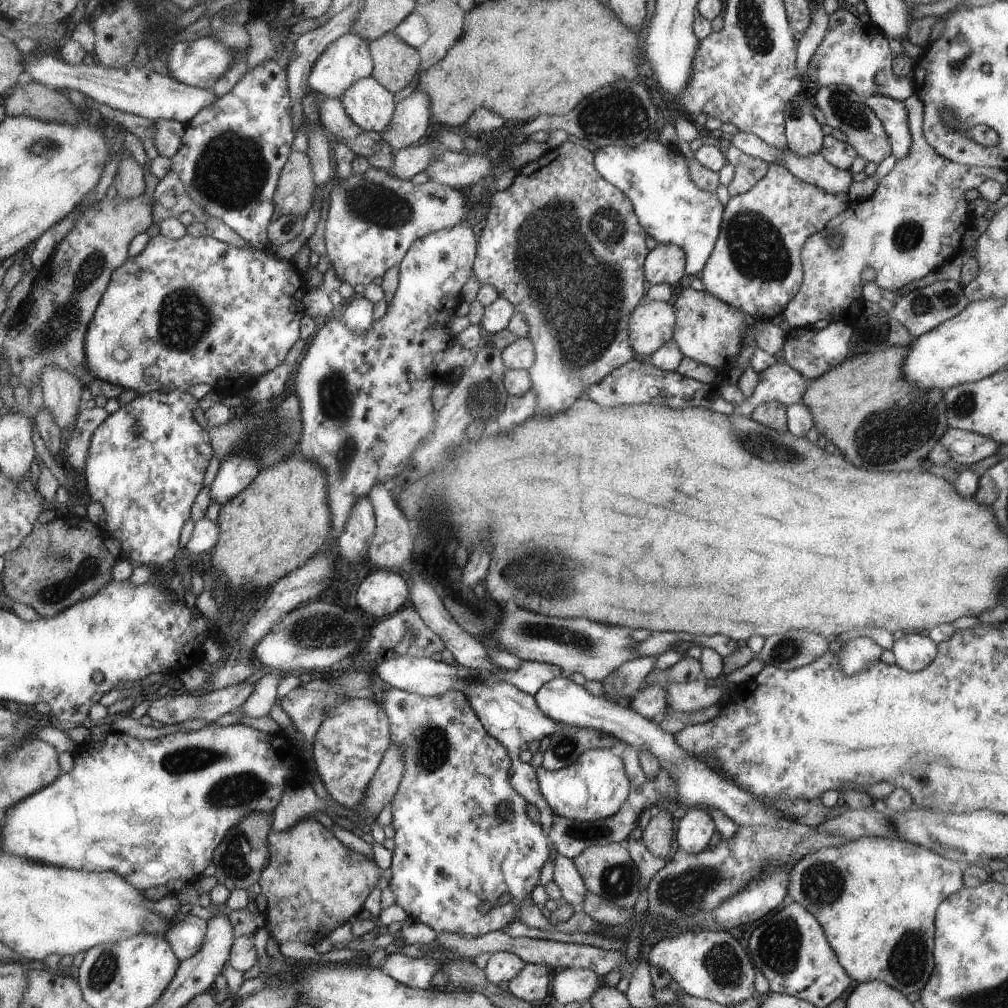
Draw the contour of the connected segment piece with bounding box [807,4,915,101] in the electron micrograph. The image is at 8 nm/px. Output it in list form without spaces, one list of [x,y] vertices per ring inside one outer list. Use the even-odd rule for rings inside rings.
[[[840,7],[829,16],[829,27],[822,42],[814,52],[807,67],[807,75],[821,85],[846,85],[863,97],[882,95],[905,101],[914,94],[912,80],[892,72],[894,54],[888,39],[874,23],[862,24],[852,11]]]

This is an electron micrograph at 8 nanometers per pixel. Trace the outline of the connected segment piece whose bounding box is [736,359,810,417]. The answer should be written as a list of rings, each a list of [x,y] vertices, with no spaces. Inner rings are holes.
[[[778,359],[775,364],[759,372],[753,395],[749,398],[745,397],[745,401],[736,409],[736,412],[750,417],[751,412],[760,403],[768,401],[778,401],[788,407],[801,400],[809,384],[808,379]]]

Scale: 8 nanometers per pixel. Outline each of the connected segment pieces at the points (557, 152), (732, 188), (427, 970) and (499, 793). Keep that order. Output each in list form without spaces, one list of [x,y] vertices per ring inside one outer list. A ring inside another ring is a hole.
[[[565,141],[560,146],[548,150],[535,164],[528,164],[516,172],[510,187],[503,191],[494,190],[490,211],[486,218],[486,225],[480,234],[478,243],[477,262],[474,263],[474,274],[482,285],[492,285],[498,289],[499,296],[507,298],[516,308],[516,312],[524,313],[529,322],[528,338],[535,348],[534,364],[528,369],[532,389],[537,392],[537,410],[534,415],[547,417],[569,409],[571,404],[581,398],[581,392],[586,392],[592,383],[604,379],[615,368],[628,363],[632,358],[629,343],[629,318],[634,308],[644,296],[645,264],[644,258],[648,248],[644,243],[648,234],[638,221],[634,213],[632,202],[620,189],[606,181],[594,167],[594,153],[588,148],[572,141]]]
[[[734,145],[728,149],[726,159],[729,164],[733,165],[735,170],[732,181],[727,187],[730,196],[750,190],[769,172],[769,162],[746,155]]]
[[[392,953],[387,955],[381,969],[406,988],[428,989],[434,974],[441,970],[441,962],[430,956],[412,958],[403,953]]]
[[[393,688],[383,693],[382,706],[386,711],[390,723],[391,742],[398,745],[403,750],[403,757],[405,760],[405,771],[403,772],[402,780],[396,789],[396,794],[392,799],[391,805],[393,808],[393,819],[395,834],[393,841],[395,847],[392,855],[392,878],[389,882],[389,887],[394,896],[396,896],[395,903],[402,906],[407,914],[407,919],[402,922],[402,926],[408,926],[410,922],[416,921],[432,928],[437,933],[446,931],[449,933],[458,933],[469,937],[479,937],[488,934],[490,931],[500,931],[508,922],[517,920],[519,904],[524,902],[522,898],[532,892],[538,884],[540,878],[540,870],[544,866],[544,862],[548,860],[548,837],[542,834],[542,827],[540,823],[532,822],[526,814],[526,799],[519,793],[511,784],[511,756],[506,752],[506,747],[495,736],[488,733],[485,725],[482,724],[480,717],[474,710],[469,697],[466,694],[458,691],[446,691],[440,696],[426,696],[416,693],[409,693],[408,691],[401,691]],[[502,802],[509,802],[514,810],[514,818],[512,820],[502,820],[496,816],[496,807]],[[502,894],[510,894],[512,898],[518,900],[508,900],[508,902],[500,902]],[[482,902],[490,902],[492,905],[488,912],[481,912],[478,906]]]

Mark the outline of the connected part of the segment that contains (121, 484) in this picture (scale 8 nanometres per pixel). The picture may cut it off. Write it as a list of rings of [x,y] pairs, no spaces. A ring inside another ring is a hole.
[[[160,389],[138,395],[111,414],[92,439],[86,474],[92,501],[103,502],[107,510],[104,530],[119,540],[124,556],[158,571],[179,552],[180,530],[190,518],[190,508],[202,490],[204,472],[214,456],[208,431],[194,420],[196,406],[196,398],[183,389]]]

